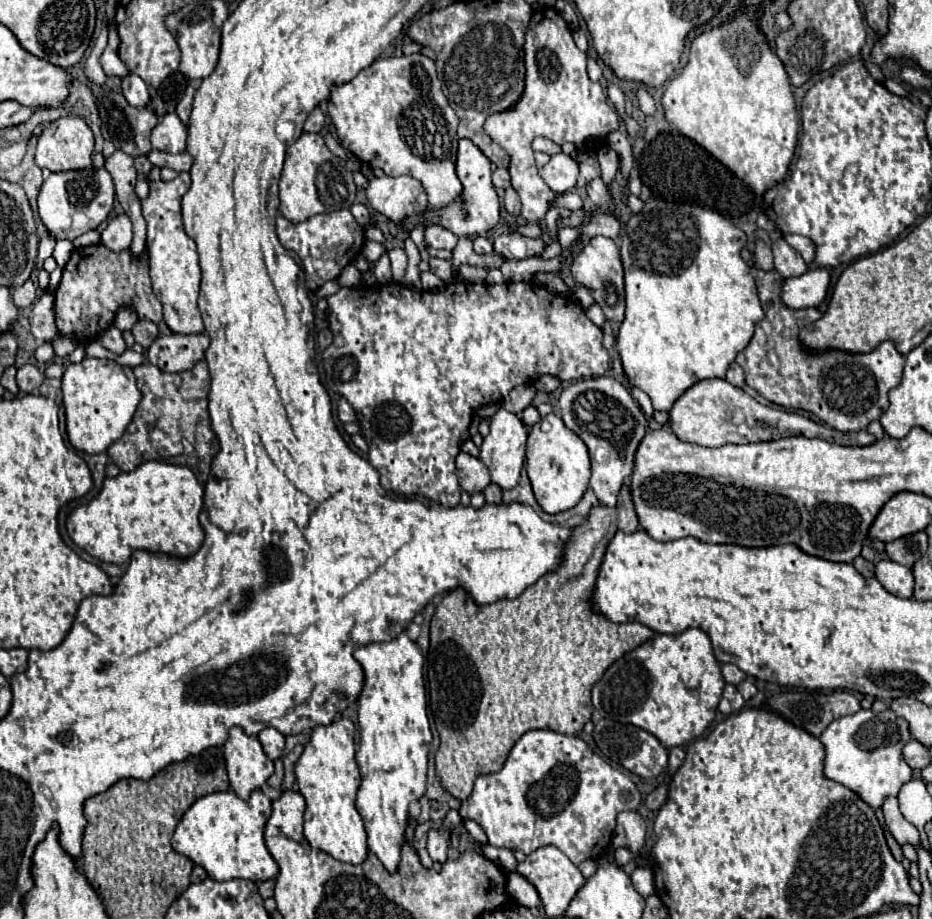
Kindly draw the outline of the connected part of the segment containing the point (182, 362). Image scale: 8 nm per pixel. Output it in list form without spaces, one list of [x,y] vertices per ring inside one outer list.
[[[207,334],[159,336],[147,350],[147,360],[163,372],[183,372],[191,370],[197,362],[205,360],[207,346]]]

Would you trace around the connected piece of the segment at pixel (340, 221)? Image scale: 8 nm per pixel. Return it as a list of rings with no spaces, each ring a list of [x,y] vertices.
[[[337,210],[329,214],[317,214],[303,222],[289,222],[281,214],[277,216],[277,236],[281,244],[295,252],[301,260],[301,266],[305,270],[305,284],[307,290],[313,292],[321,288],[327,280],[335,280],[341,270],[353,262],[355,256],[361,254],[363,242],[365,242],[365,230],[359,226],[349,210]]]

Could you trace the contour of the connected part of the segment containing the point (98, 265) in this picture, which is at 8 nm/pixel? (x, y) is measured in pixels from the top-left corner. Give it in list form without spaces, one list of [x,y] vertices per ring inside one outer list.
[[[103,244],[73,250],[55,292],[53,312],[57,332],[77,344],[99,340],[101,334],[113,324],[117,310],[123,306],[133,306],[139,320],[149,320],[155,324],[163,322],[161,302],[151,290],[147,252],[141,256],[131,256],[129,250],[111,252]]]

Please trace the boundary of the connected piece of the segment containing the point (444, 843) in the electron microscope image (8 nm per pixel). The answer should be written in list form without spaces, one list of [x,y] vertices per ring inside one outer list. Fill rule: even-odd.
[[[450,810],[445,816],[445,820],[437,826],[431,828],[427,834],[427,852],[433,858],[433,862],[445,862],[449,856],[449,848],[451,848],[451,830],[457,828],[461,824],[461,816],[458,810]]]

